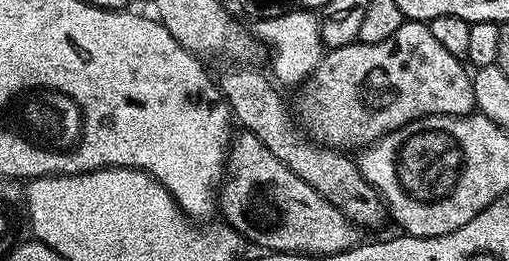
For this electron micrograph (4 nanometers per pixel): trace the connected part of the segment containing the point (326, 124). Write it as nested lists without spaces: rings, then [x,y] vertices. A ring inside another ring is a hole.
[[[406,20],[391,38],[383,42],[354,42],[326,51],[318,62],[317,69],[300,85],[298,92],[301,93],[297,96],[295,116],[300,127],[318,144],[338,150],[373,144],[379,137],[402,128],[404,124],[421,116],[467,116],[475,108],[470,69],[463,63],[462,57],[451,54],[451,50],[446,50],[435,39],[428,23],[419,20]]]

